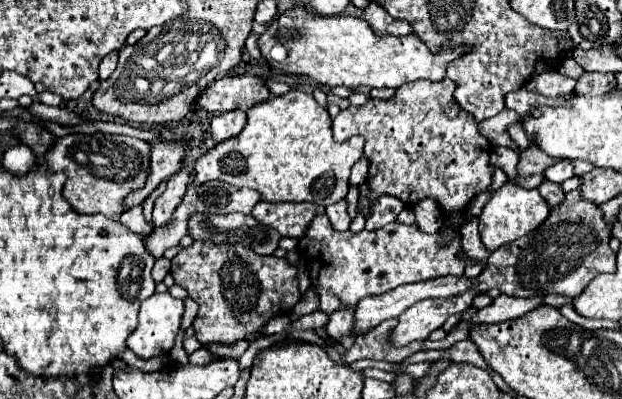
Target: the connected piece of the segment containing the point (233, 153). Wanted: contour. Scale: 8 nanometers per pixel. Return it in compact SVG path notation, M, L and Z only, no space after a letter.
M289 91L281 97L271 97L247 111L243 131L201 155L195 163L195 179L187 187L183 203L173 215L173 223L165 229L155 229L149 237L147 251L161 257L165 249L179 245L187 235L187 219L195 213L195 185L205 181L225 181L235 187L259 191L263 201L309 201L321 207L333 205L347 195L351 167L363 157L363 137L351 137L343 143L333 141L331 117L325 107L319 107L313 95Z

